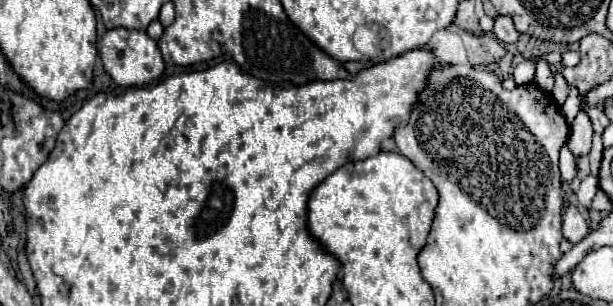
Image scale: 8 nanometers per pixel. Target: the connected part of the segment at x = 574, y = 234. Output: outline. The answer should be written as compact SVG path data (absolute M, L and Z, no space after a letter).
M569 205L565 209L565 215L563 215L563 235L565 235L565 239L569 239L571 243L579 243L587 233L589 233L587 221L583 219L583 215L577 211L575 205Z

